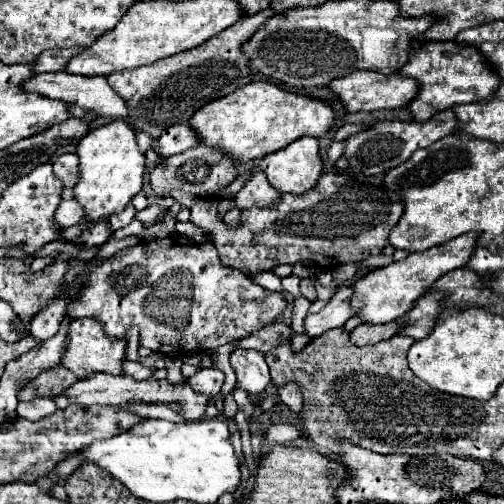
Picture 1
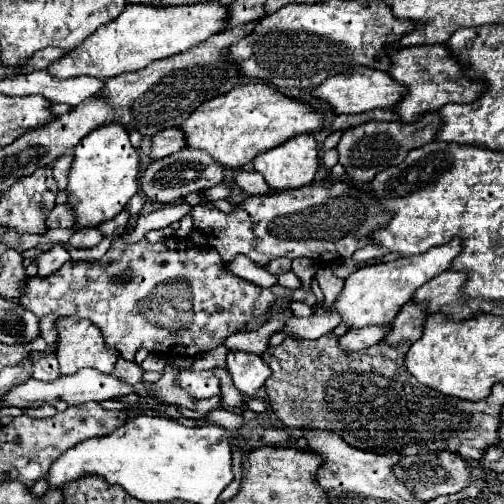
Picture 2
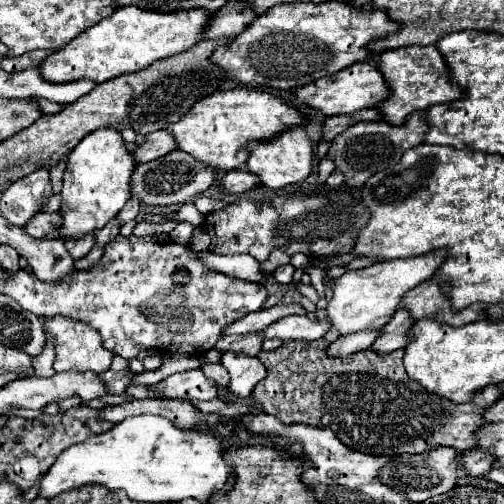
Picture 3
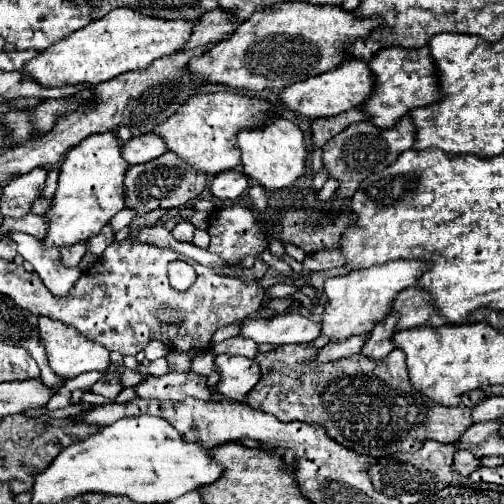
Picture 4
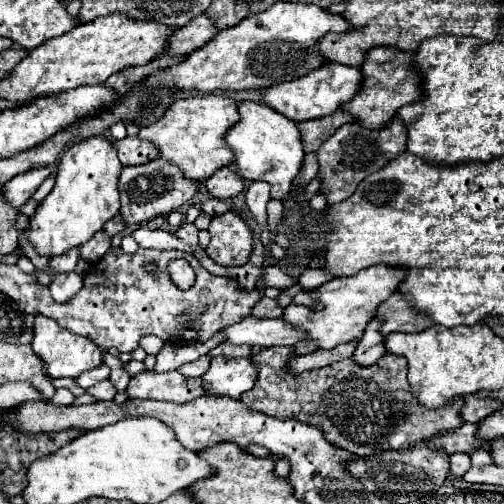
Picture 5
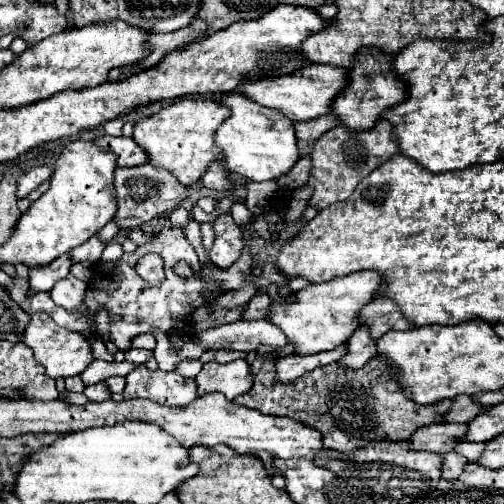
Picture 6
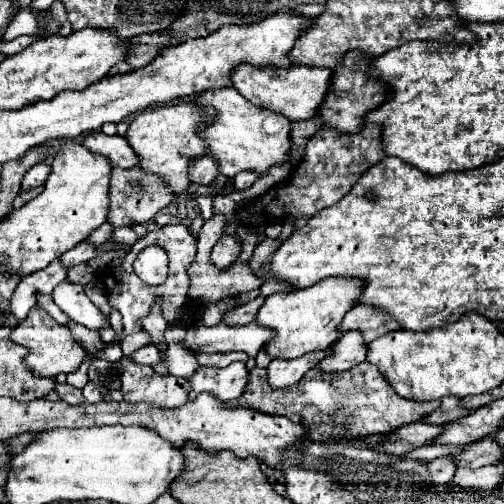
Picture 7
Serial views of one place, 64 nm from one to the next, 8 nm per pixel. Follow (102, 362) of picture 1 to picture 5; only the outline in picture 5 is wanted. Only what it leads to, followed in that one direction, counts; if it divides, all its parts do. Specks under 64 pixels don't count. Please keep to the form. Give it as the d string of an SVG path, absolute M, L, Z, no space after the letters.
M38 314L34 318L32 350L46 364L48 374L52 378L64 378L64 376L78 378L82 372L102 364L102 352L100 352L100 348L92 340L88 340L86 336L78 336L78 334L72 334L72 332L60 328L52 318L42 316L42 314Z

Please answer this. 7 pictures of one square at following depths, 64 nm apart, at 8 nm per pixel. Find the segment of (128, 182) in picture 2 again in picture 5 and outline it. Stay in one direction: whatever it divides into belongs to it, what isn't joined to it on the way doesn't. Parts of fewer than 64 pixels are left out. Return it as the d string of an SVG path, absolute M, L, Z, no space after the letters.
M104 136L84 138L64 152L52 192L38 204L36 212L30 216L28 228L22 230L40 256L58 256L70 248L82 246L118 214L120 196L116 184L120 168L122 164L116 150Z

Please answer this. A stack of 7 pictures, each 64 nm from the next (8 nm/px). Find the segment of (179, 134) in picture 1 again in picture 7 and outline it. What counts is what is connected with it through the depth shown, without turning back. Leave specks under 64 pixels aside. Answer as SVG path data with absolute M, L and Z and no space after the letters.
M94 132L82 138L82 144L104 158L110 160L112 168L132 168L136 166L136 154L132 154L132 148L128 148L128 142L122 136L106 136L104 132Z

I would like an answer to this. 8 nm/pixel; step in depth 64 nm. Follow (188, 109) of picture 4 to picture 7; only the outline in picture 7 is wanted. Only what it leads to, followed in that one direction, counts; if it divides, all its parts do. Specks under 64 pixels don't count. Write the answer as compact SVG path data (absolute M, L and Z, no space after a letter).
M178 100L162 108L140 112L130 122L128 132L126 132L126 140L138 156L138 168L160 176L174 192L184 192L190 184L188 172L186 172L188 160L192 156L208 154L202 140L194 132L202 120L204 120L204 110L186 100Z

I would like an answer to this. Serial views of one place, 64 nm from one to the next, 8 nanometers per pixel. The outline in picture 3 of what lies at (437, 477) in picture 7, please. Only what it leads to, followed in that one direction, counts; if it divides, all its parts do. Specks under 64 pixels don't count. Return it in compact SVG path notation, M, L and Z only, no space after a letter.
M470 450L470 452L462 452L460 454L460 462L462 462L462 468L466 470L466 474L470 476L480 476L484 472L488 472L492 468L492 460L494 456L490 454L480 454L478 450Z

